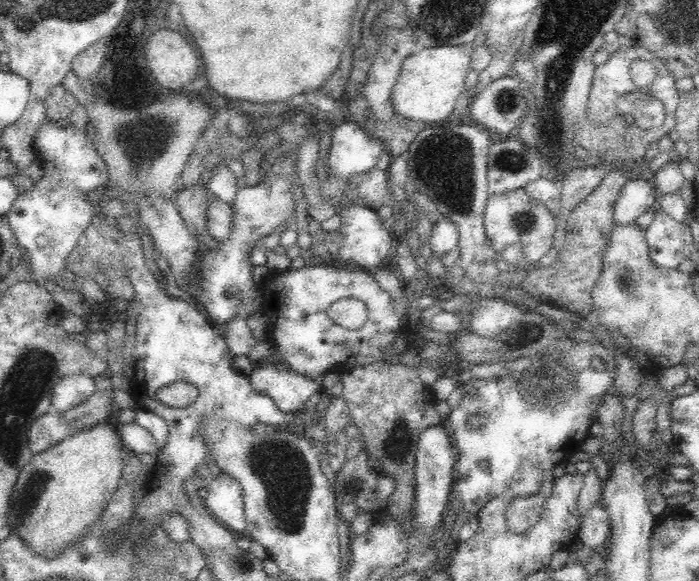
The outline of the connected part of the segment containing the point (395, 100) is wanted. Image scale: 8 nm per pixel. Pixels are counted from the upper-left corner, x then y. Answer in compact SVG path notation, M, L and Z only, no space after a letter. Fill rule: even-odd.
M471 44L464 46L434 46L420 48L418 53L407 56L399 70L396 84L393 86L391 103L395 114L407 120L418 122L442 122L446 120L458 96L464 92L464 83L470 70L470 56L474 52Z

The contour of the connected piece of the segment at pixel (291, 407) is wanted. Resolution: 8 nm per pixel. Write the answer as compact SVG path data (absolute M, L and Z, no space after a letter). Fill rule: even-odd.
M268 364L248 370L250 384L256 393L268 395L279 410L295 413L304 410L307 401L317 396L322 386L287 366Z

